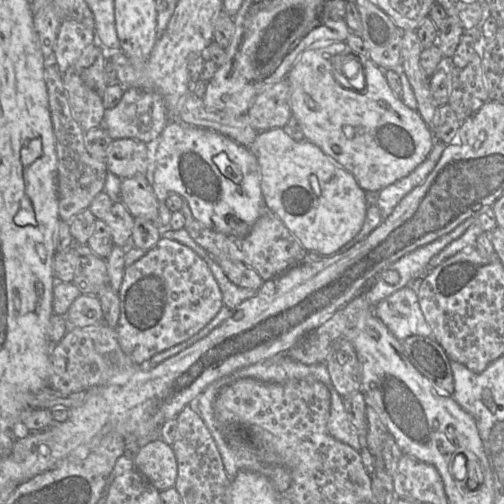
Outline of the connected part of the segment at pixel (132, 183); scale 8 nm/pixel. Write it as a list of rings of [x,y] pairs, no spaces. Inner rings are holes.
[[[143,175],[123,179],[120,187],[120,201],[133,218],[141,218],[158,225],[158,199],[152,185]]]

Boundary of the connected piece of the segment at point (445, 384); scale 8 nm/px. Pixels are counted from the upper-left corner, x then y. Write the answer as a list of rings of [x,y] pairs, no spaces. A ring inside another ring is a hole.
[[[412,335],[401,341],[411,364],[442,394],[453,396],[454,381],[450,359],[442,346],[426,336]]]

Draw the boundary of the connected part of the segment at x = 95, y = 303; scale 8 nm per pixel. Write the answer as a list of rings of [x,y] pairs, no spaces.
[[[80,294],[64,315],[67,331],[73,328],[95,326],[103,322],[103,312],[96,295]]]

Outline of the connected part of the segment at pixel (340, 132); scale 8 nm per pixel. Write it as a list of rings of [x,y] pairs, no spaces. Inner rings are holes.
[[[336,42],[325,47],[305,50],[288,72],[286,79],[291,90],[292,116],[297,120],[306,140],[322,150],[337,164],[349,171],[365,192],[379,193],[383,188],[407,176],[420,165],[430,153],[435,142],[416,110],[407,107],[388,85],[385,71],[375,65],[368,55],[351,50],[345,42]],[[356,59],[362,66],[365,77],[363,90],[345,88],[333,76],[335,61]]]

